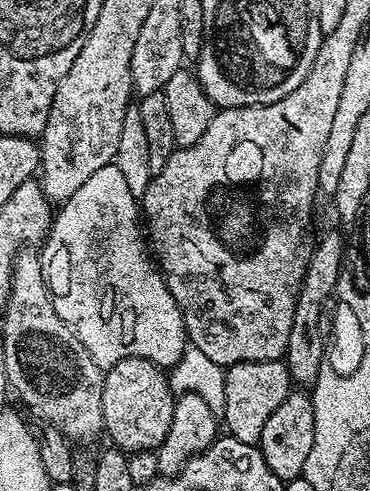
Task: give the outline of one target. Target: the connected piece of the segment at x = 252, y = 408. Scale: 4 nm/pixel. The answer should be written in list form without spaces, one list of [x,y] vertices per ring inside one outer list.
[[[282,359],[272,361],[244,361],[225,368],[224,409],[220,413],[225,430],[236,441],[257,445],[260,433],[280,401],[292,390],[292,380]]]

